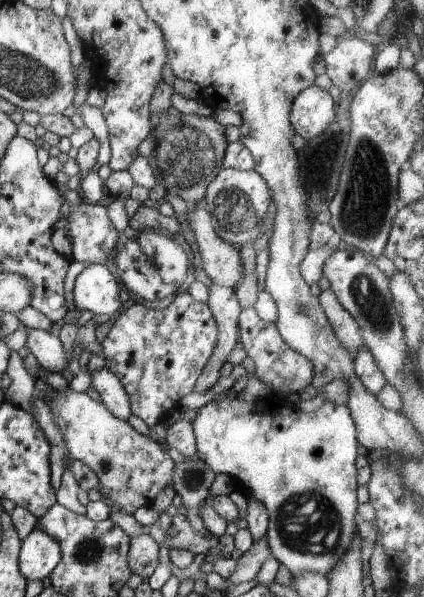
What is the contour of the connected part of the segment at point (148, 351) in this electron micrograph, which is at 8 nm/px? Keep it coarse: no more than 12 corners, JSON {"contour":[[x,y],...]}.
{"contour":[[206,303],[121,310],[101,342],[132,414],[165,422],[218,340]]}

